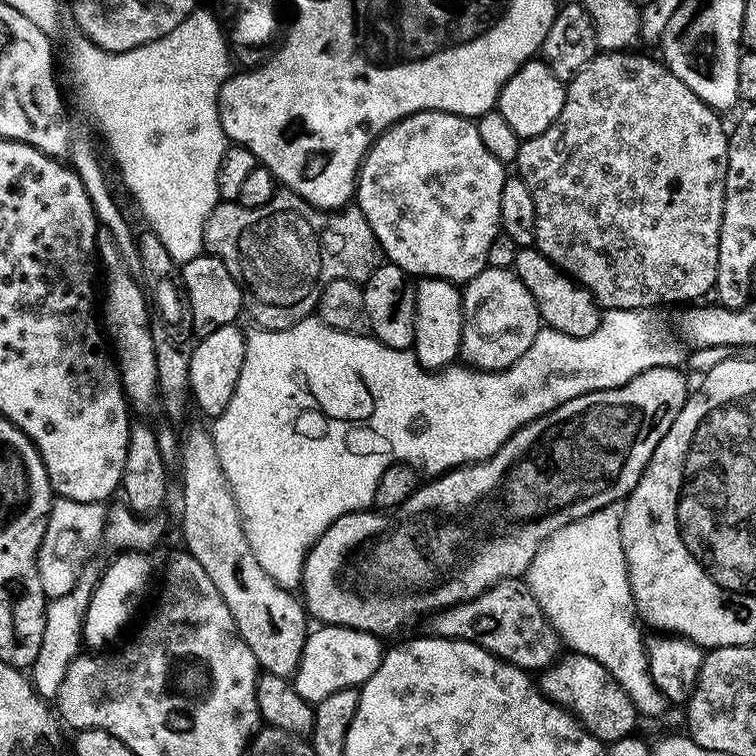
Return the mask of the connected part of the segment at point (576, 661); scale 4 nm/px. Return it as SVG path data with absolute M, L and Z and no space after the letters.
M569 651L561 655L555 664L539 673L538 687L544 699L553 700L558 707L567 710L591 736L604 741L605 745L618 742L618 738L626 738L637 731L638 713L626 690L622 690L614 674L610 674L602 662L586 654Z

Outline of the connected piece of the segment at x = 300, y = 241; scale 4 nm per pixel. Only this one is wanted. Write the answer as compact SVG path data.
M279 191L257 208L247 208L244 202L217 203L204 227L205 249L217 256L230 270L230 274L236 277L237 284L242 286L243 307L264 330L289 328L291 324L305 319L306 312L300 308L307 304L309 307L321 283L320 268L312 264L311 256L316 248L316 239L324 228L325 213L314 205L307 204L297 192Z

